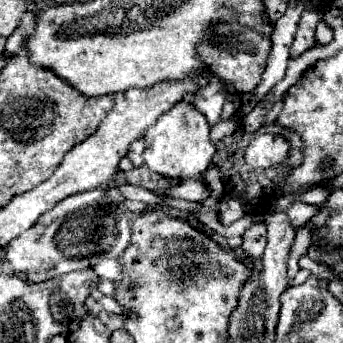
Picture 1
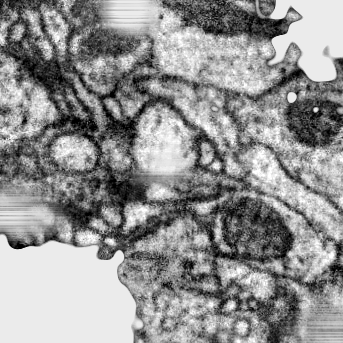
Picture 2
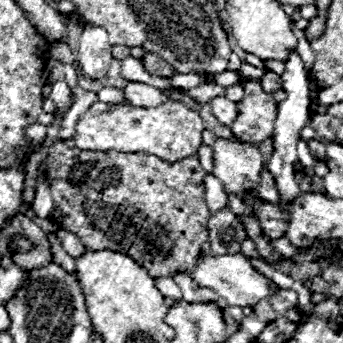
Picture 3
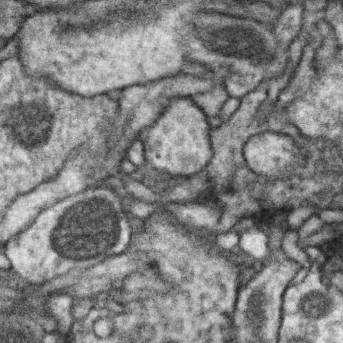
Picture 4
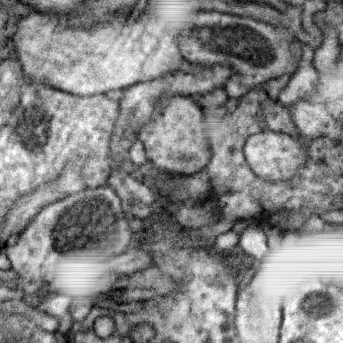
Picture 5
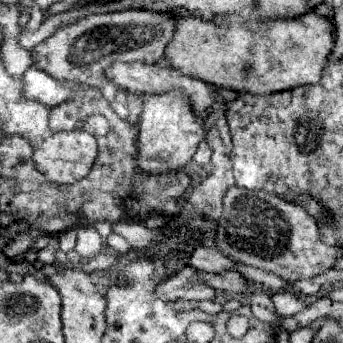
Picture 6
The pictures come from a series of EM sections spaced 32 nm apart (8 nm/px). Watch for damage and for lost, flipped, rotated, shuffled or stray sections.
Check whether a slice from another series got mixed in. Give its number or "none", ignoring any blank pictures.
3

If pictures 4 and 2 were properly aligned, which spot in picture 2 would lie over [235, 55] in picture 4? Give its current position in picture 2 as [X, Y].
[107, 55]

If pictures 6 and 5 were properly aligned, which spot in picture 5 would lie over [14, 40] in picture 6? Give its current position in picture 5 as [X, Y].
[328, 40]

